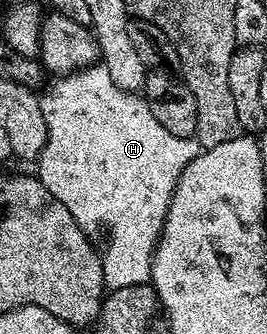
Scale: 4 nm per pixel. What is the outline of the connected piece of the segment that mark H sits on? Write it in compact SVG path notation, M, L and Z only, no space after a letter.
M95 64L92 78L88 76L88 80L67 74L55 82L58 83L40 98L46 143L36 160L36 177L72 212L81 230L90 236L102 233L106 237L106 254L104 250L101 255L106 290L145 286L150 282L154 253L176 184L184 168L202 153L202 145L195 137L172 136L172 132L152 116L149 101L137 93L122 90L104 64Z

